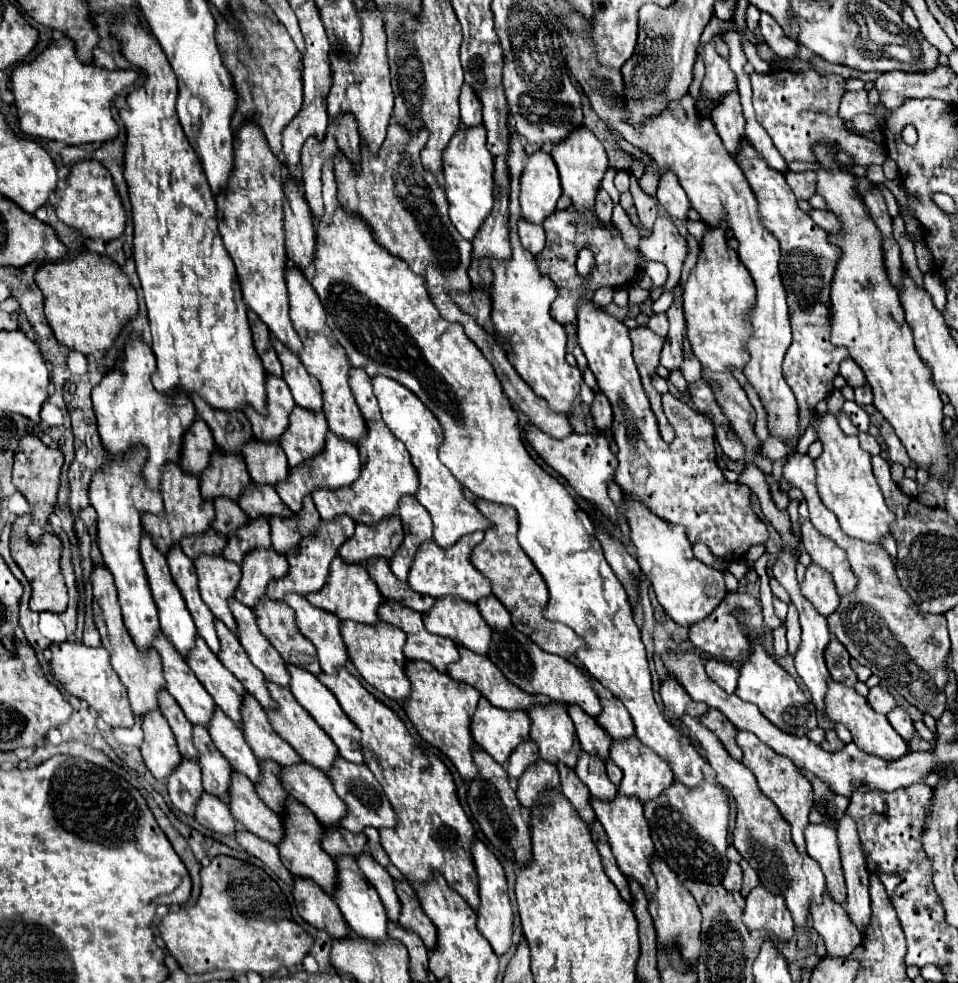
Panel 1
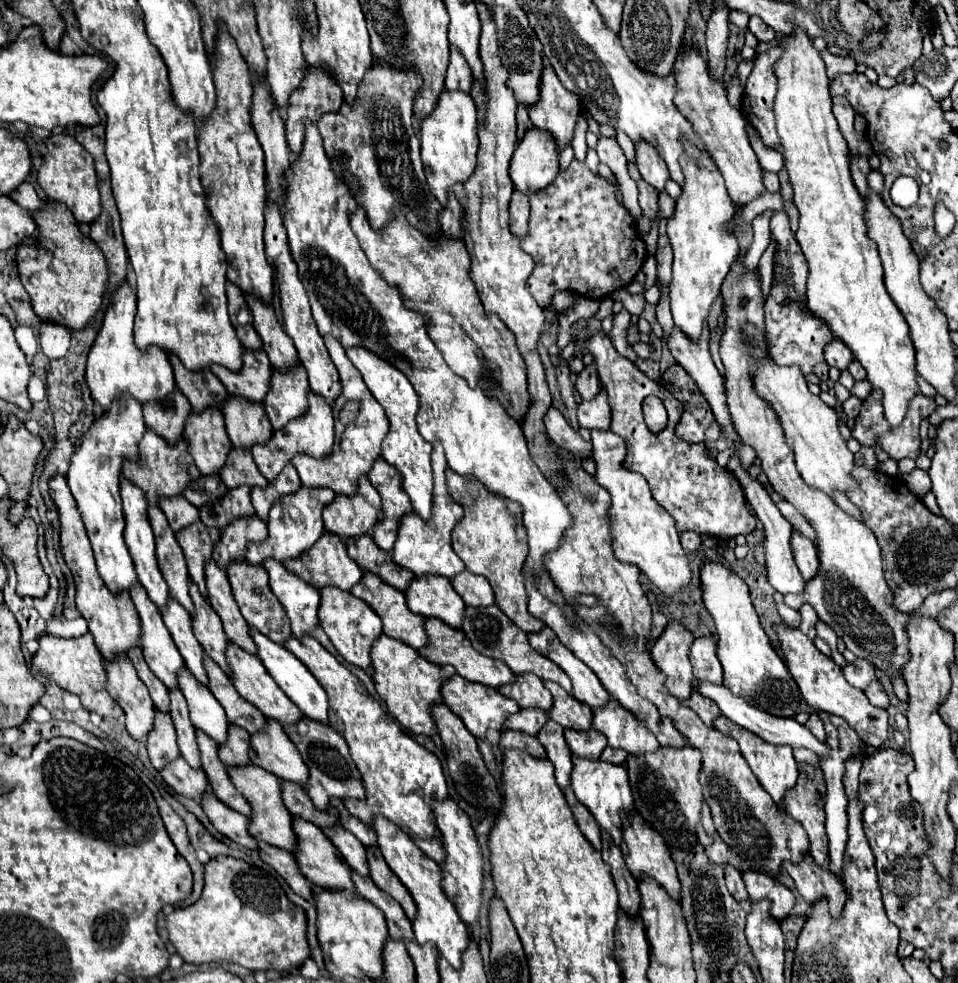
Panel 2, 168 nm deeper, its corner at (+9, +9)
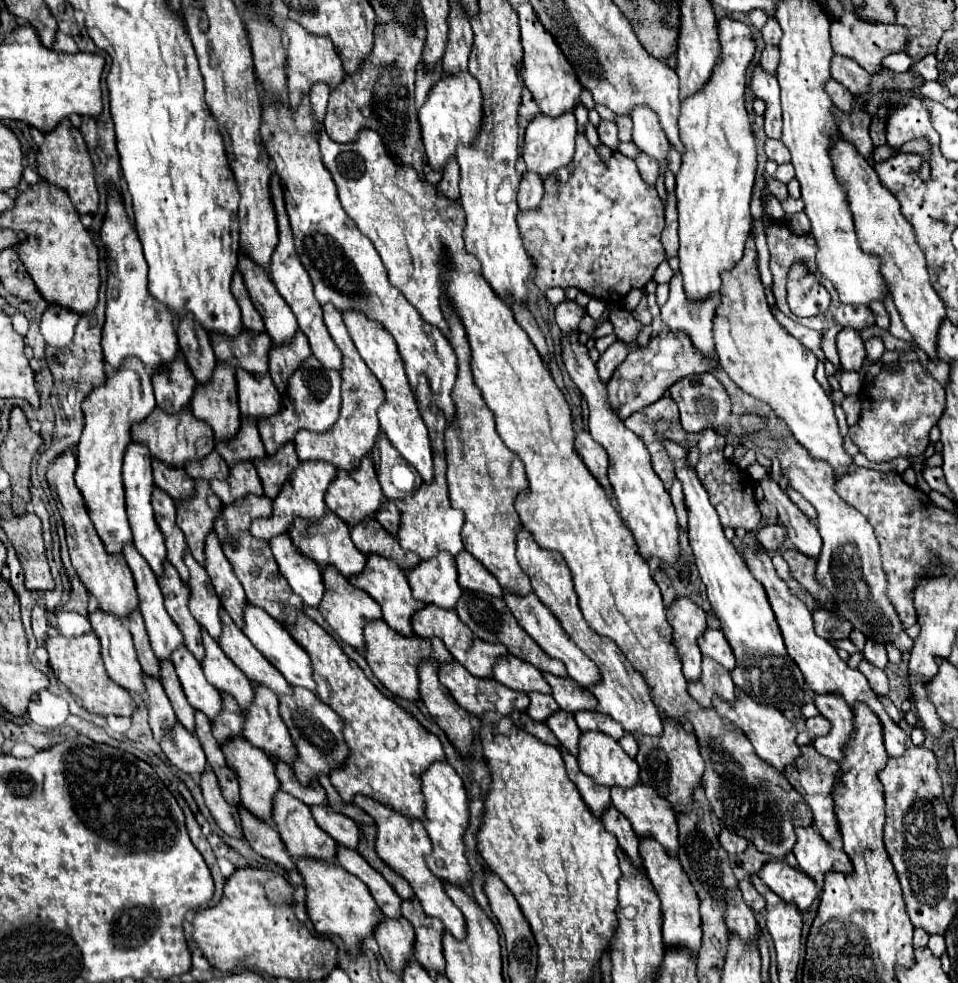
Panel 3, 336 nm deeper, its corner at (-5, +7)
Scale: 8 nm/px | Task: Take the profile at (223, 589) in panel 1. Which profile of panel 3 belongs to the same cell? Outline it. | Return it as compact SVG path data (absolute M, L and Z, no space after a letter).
M195 482L195 498L177 504L177 526L183 530L193 558L205 566L205 538L219 518L221 502L207 482Z

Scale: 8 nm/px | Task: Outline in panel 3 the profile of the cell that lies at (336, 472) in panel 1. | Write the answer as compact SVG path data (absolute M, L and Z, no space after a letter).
M311 356L303 366L291 376L287 398L283 398L283 410L267 422L259 422L259 434L263 438L269 456L275 456L287 442L293 442L299 430L311 430L323 434L335 426L341 410L341 374L327 370L315 356Z

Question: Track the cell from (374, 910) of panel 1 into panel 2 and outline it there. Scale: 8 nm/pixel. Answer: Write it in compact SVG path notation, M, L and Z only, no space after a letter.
M293 820L293 830L297 832L297 866L301 874L321 888L343 888L355 890L351 880L351 868L345 864L331 840L307 820Z

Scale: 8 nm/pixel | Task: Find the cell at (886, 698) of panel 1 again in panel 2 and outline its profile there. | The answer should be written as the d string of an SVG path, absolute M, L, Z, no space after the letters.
M855 660L843 668L847 682L861 690L865 690L865 686L869 686L873 682L873 678L875 678L873 672L875 672L875 668L873 668L873 664L869 664L869 660Z

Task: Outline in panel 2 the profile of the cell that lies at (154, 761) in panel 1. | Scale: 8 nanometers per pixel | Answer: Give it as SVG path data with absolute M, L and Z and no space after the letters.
M121 656L121 660L105 660L107 668L107 692L117 700L117 704L125 710L127 730L133 738L147 738L153 728L153 700L141 684L131 660Z

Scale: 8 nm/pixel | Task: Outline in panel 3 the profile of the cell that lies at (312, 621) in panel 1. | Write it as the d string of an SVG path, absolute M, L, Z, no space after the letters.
M273 538L269 542L273 556L279 564L281 574L289 582L291 590L303 598L307 606L317 608L321 604L325 586L321 578L319 566L311 566L311 562L303 562L299 554L295 554L295 546L291 546L291 538Z

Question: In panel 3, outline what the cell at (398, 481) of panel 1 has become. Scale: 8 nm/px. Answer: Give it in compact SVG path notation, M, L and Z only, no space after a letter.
M323 306L323 316L325 316L325 326L329 328L331 338L343 352L343 368L341 368L341 396L343 396L343 406L339 414L339 424L335 424L335 430L331 434L311 434L307 430L301 430L295 436L295 448L301 460L305 462L327 462L333 464L337 470L343 472L353 472L359 468L361 460L373 450L375 440L379 436L379 418L377 418L377 408L383 406L385 394L379 384L379 380L371 374L359 352L355 350L347 328L343 324L343 316L333 308L333 306Z

